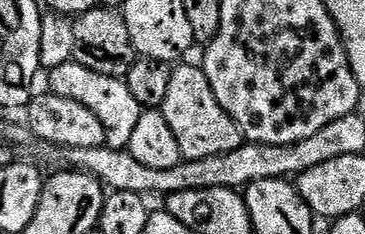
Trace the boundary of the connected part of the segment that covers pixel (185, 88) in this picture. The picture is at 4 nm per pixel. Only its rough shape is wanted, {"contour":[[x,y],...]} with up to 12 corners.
{"contour":[[197,63],[174,68],[160,109],[182,159],[228,154],[242,131]]}

